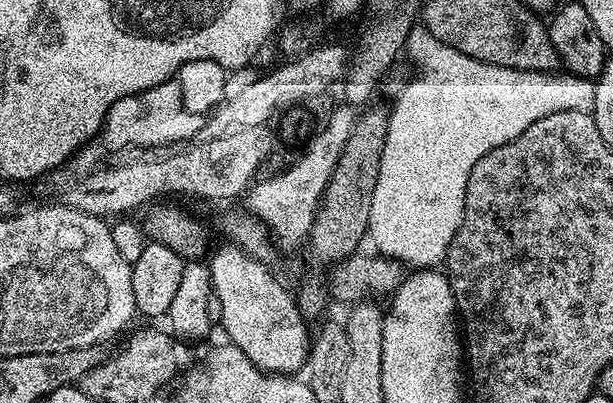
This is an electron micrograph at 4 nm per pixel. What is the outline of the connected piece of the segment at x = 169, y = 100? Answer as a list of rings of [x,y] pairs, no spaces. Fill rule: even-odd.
[[[176,79],[165,81],[143,92],[117,100],[109,108],[95,140],[87,141],[66,163],[75,178],[90,176],[103,161],[106,151],[114,153],[128,147],[160,147],[179,144],[199,136],[206,125],[205,114],[188,111],[182,101],[182,90]]]

